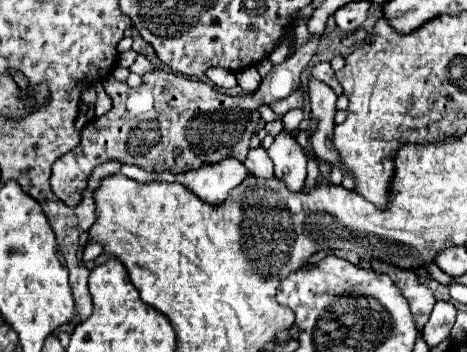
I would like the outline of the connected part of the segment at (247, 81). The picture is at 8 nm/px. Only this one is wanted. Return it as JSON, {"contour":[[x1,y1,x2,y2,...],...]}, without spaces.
{"contour":[[253,66,253,68,247,68,247,70,243,70,243,72,235,72,237,74,237,84,245,90,245,92,255,92,257,90,257,86,261,84,261,76,259,76,259,72,257,72,257,68]]}

